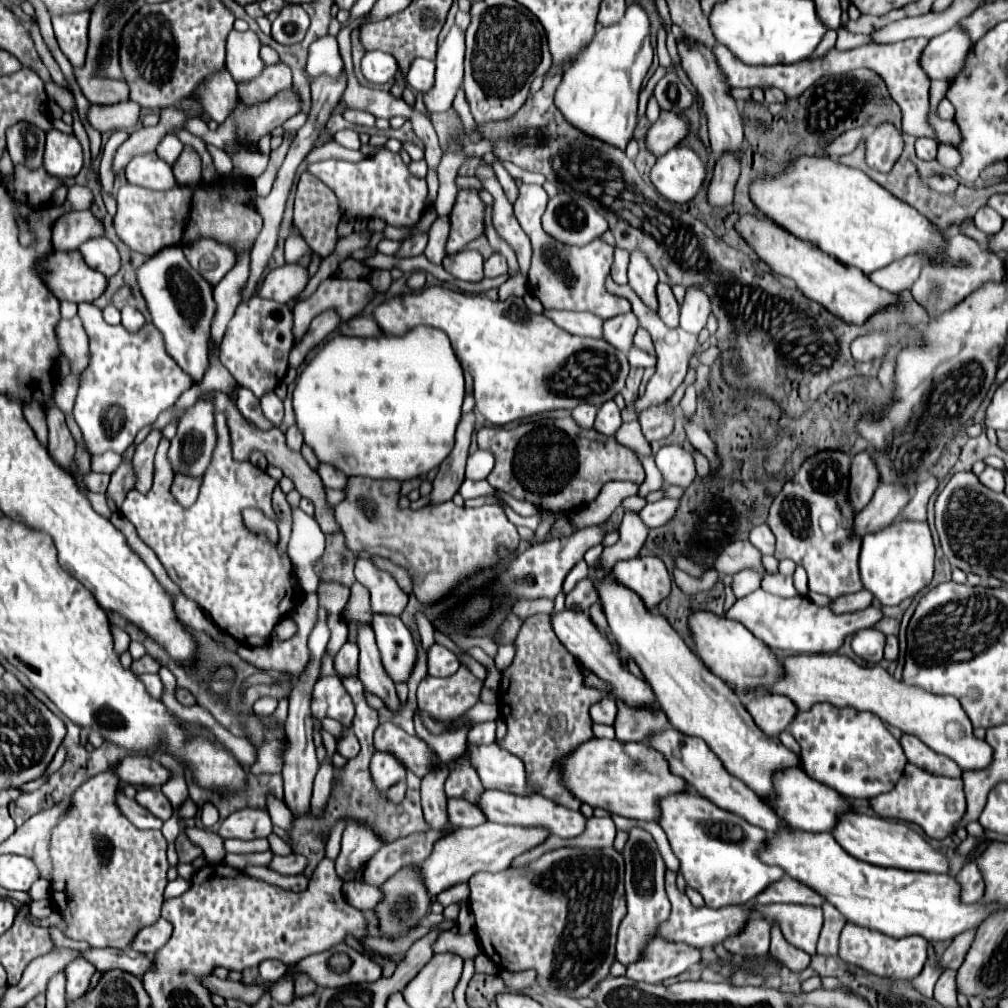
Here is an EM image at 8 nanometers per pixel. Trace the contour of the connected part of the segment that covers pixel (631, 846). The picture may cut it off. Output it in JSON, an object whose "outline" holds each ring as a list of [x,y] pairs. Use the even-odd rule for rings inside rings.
{"outline":[[[631,829],[629,841],[623,851],[625,857],[625,891],[627,891],[627,917],[621,921],[619,937],[617,937],[617,961],[623,965],[631,965],[631,961],[641,961],[645,945],[653,939],[657,925],[669,919],[669,899],[663,885],[665,863],[657,851],[653,837],[643,829]]]}

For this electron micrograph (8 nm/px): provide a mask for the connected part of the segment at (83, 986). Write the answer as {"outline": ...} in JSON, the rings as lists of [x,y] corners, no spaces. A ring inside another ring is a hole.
{"outline":[[[83,957],[69,963],[65,969],[65,973],[67,973],[67,997],[71,997],[71,999],[81,997],[87,991],[95,971],[97,969],[93,969],[93,965],[89,965],[89,961],[85,961]]]}

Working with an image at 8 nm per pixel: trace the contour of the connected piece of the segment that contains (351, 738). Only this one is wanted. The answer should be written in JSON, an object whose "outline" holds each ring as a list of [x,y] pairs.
{"outline":[[[343,733],[343,737],[341,737],[339,743],[337,743],[337,751],[339,751],[345,759],[357,757],[357,753],[359,753],[359,741],[357,741],[357,737],[355,737],[353,733]]]}

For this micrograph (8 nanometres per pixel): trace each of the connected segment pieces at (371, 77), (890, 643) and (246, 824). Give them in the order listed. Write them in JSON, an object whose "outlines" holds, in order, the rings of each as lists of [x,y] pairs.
{"outlines":[[[[367,51],[361,59],[361,73],[371,83],[393,81],[395,71],[397,71],[397,61],[389,53]]],[[[889,635],[889,637],[887,637],[887,645],[885,645],[885,659],[887,659],[887,661],[897,661],[897,655],[899,655],[897,637]]],[[[245,807],[239,809],[235,813],[231,813],[221,829],[219,835],[223,839],[257,839],[257,837],[267,837],[271,833],[271,821],[269,821],[269,813],[265,809],[255,809],[255,807]]]]}

